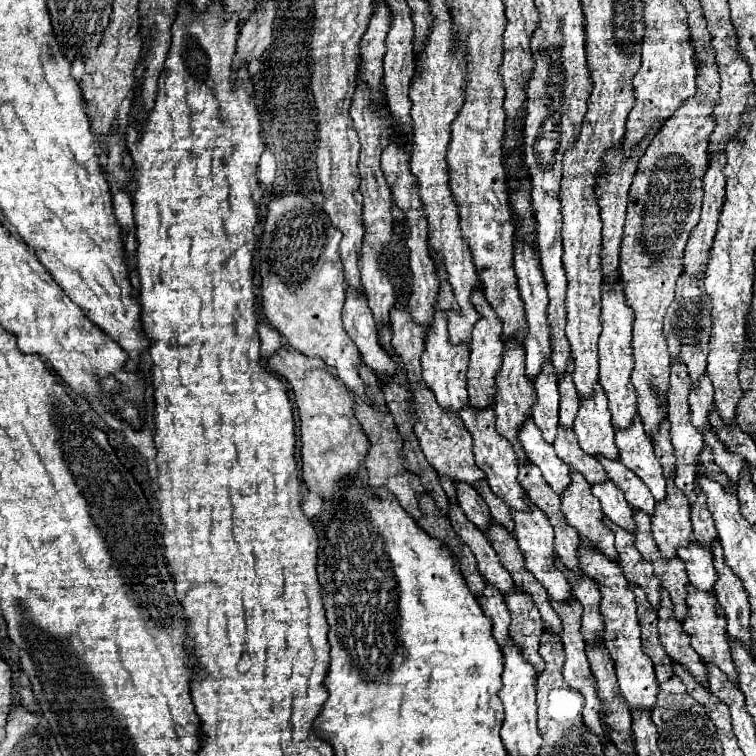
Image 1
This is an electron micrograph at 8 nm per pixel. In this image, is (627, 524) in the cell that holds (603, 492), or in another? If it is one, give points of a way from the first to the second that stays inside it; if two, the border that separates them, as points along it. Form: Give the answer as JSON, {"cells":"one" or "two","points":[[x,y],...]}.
{"cells":"one","points":[[609,510]]}

